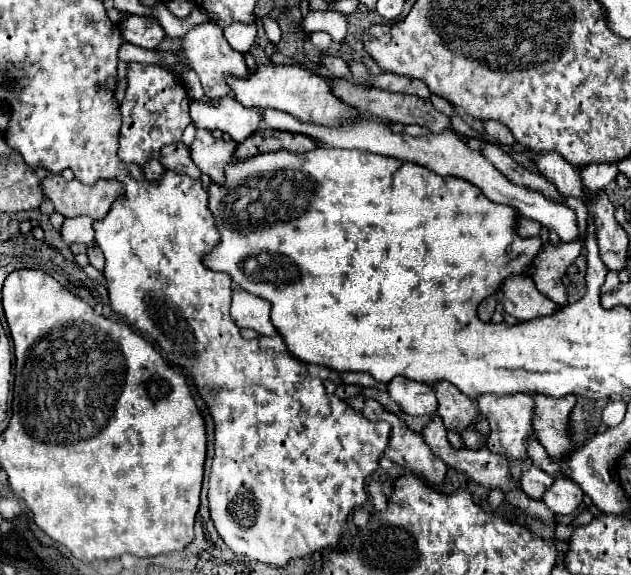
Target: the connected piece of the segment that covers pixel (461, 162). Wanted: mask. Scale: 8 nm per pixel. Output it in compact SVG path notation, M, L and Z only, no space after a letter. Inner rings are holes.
M267 108L263 110L263 124L265 128L275 128L275 130L287 130L287 132L301 132L307 136L315 136L319 144L331 146L331 148L357 148L363 152L373 152L373 154L383 154L383 156L393 156L393 158L403 158L403 160L413 160L423 166L429 166L433 172L439 172L443 176L457 176L463 180L469 180L471 184L479 186L483 194L499 204L509 204L521 212L521 216L539 222L547 230L557 232L561 242L571 242L579 238L577 217L575 210L571 210L565 202L551 200L545 194L513 184L507 176L503 176L489 160L485 160L477 150L469 150L463 140L453 132L453 130L443 130L439 134L427 134L427 136L417 136L411 138L407 134L391 134L389 124L381 120L371 120L371 118L361 118L353 126L343 126L343 128L323 128L317 124L303 124L295 120L291 114Z

